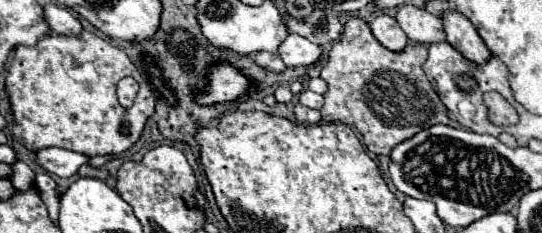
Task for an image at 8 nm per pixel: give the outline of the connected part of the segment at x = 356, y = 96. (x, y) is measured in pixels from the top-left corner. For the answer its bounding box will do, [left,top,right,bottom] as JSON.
[321,17,449,155]

